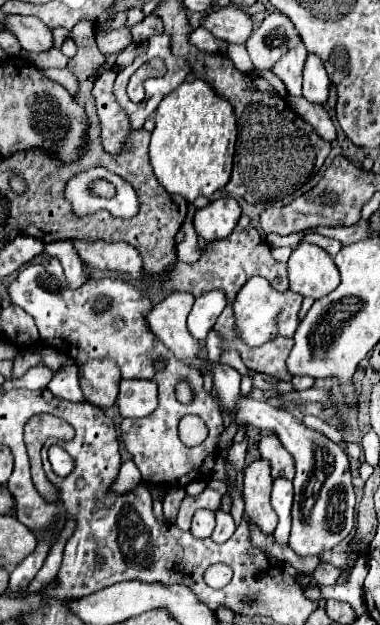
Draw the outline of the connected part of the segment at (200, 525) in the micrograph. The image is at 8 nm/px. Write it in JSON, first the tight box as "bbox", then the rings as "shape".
{"bbox":[191,509,215,539],"shape":[[[197,509],[193,515],[193,523],[191,523],[191,533],[199,539],[209,537],[211,531],[215,527],[215,513],[209,509]]]}

